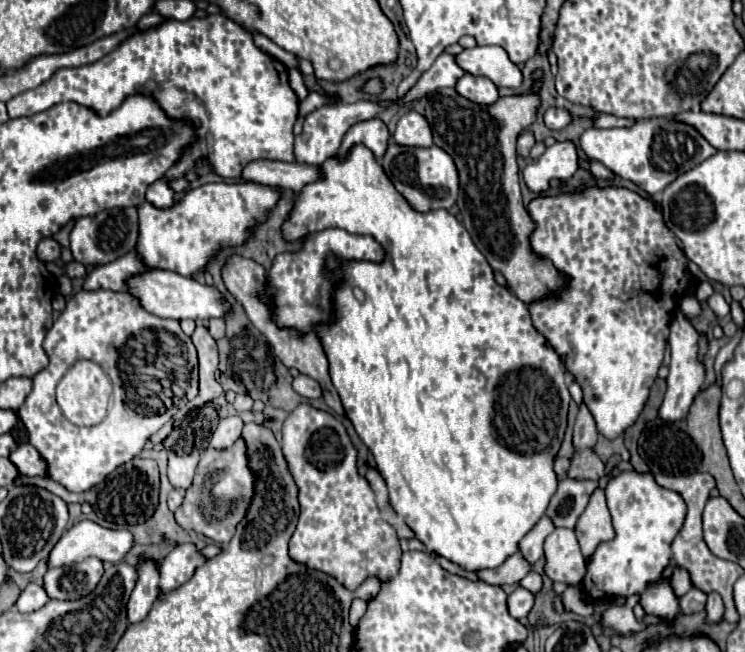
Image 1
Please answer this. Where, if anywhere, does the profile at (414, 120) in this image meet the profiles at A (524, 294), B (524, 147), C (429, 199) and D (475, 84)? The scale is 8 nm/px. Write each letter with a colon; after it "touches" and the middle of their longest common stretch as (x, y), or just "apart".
A: touches (429, 126)
B: apart
C: touches (411, 146)
D: apart

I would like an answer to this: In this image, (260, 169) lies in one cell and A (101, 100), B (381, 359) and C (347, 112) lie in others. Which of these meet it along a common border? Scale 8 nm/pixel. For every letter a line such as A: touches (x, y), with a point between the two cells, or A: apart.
A: touches (263, 158)
B: touches (311, 181)
C: touches (306, 164)

